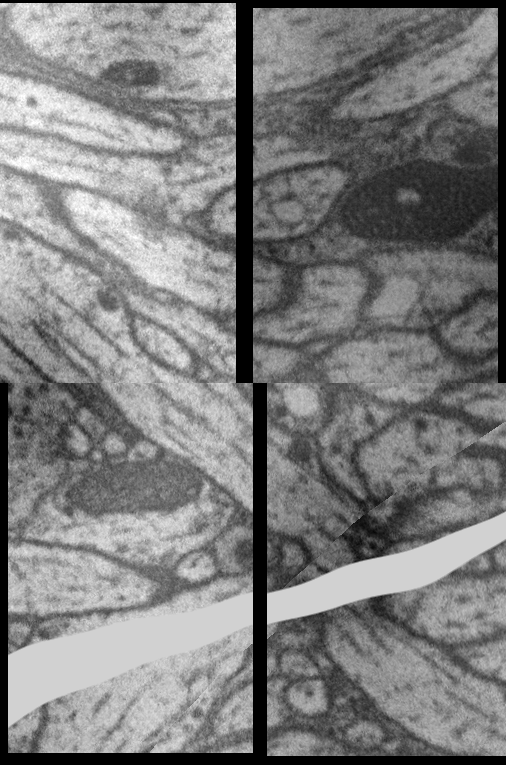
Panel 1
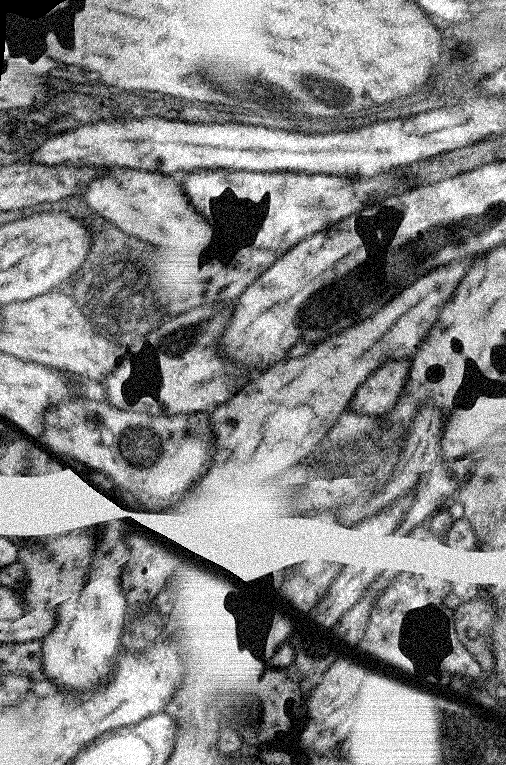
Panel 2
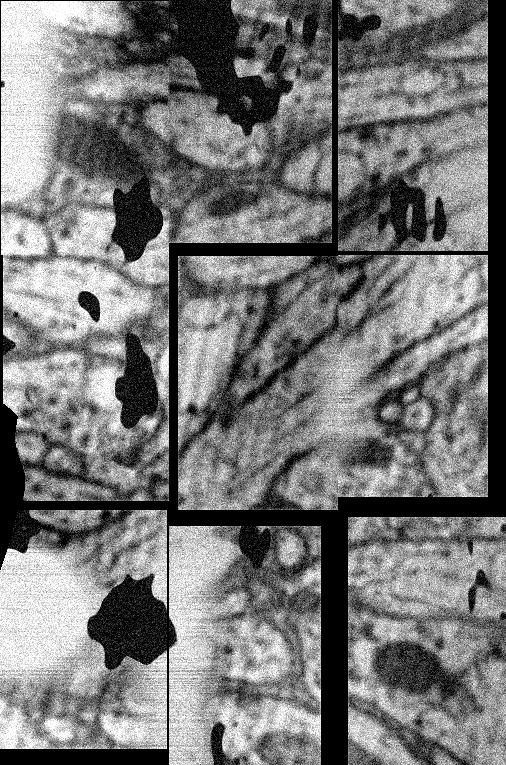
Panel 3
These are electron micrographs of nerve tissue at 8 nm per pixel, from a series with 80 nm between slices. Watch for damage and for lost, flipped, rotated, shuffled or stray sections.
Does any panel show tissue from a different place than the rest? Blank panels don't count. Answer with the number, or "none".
none

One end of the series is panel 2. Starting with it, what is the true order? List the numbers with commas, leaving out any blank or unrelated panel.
2, 3, 1

